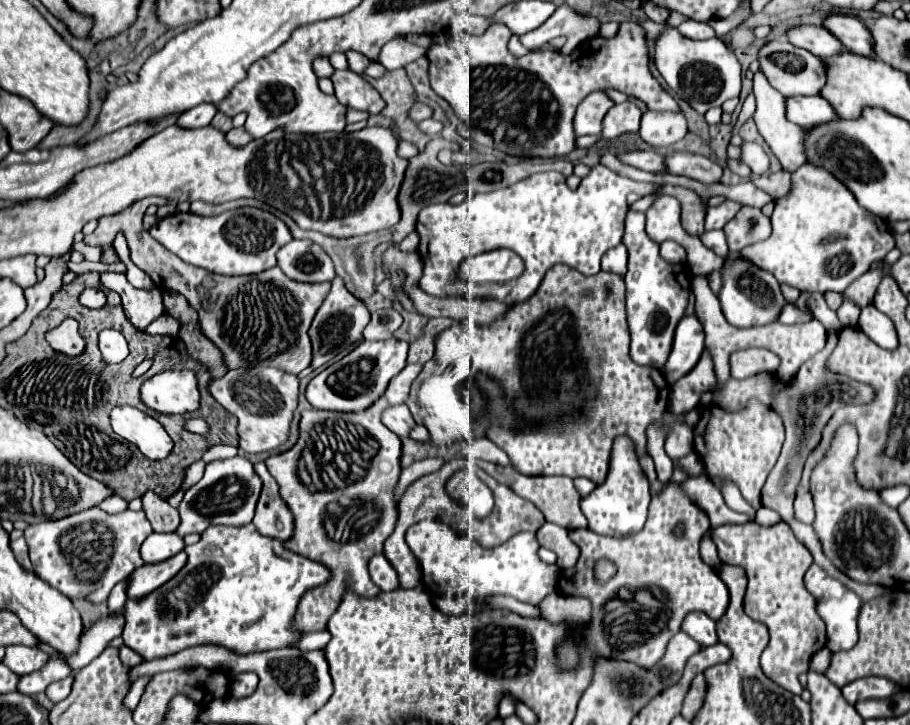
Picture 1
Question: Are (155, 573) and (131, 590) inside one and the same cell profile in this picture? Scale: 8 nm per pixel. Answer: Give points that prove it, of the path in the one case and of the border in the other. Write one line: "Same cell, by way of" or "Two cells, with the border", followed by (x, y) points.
Same cell, by way of (145, 586)

